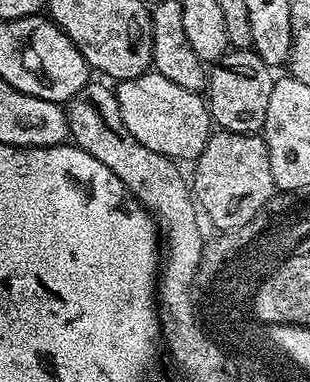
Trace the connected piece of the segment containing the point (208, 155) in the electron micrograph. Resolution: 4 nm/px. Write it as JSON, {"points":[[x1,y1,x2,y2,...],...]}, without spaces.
{"points":[[228,129,212,132,211,138,205,143,201,155,193,162,193,196,201,210,219,229,229,231,231,217,227,217,235,205,235,197,239,193,267,193,272,198,277,190,273,183,273,171,269,171,269,151,265,147,262,136,253,133,234,133]]}

